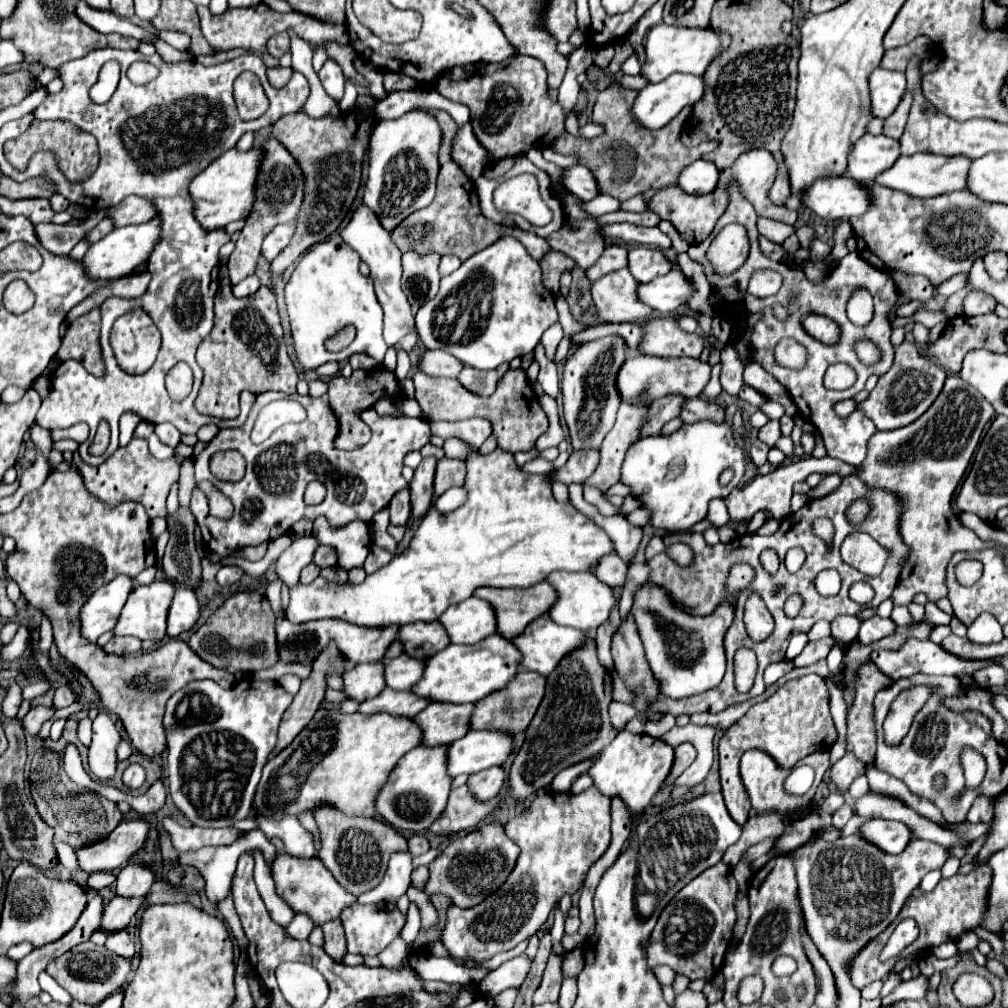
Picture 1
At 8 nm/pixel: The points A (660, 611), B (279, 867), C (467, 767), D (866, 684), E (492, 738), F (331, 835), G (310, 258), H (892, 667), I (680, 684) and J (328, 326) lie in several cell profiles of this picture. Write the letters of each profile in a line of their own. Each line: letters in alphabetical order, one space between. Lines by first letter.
A I
B
C E
D
F
G J
H

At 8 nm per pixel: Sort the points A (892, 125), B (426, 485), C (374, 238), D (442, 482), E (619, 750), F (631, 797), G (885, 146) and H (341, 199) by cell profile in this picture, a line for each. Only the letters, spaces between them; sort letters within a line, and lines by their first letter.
A
B
C
D
E F
G
H

